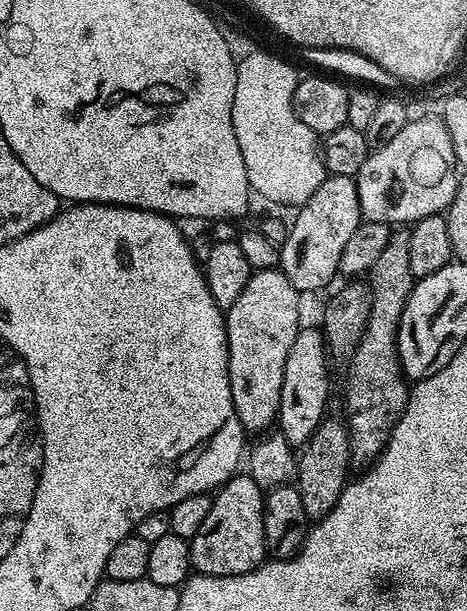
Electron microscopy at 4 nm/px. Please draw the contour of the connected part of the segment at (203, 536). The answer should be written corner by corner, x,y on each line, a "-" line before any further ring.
234,474
216,489
213,505
199,526
199,534
189,541
192,571
203,576
238,576
254,572
266,563
263,534
263,490
247,474

